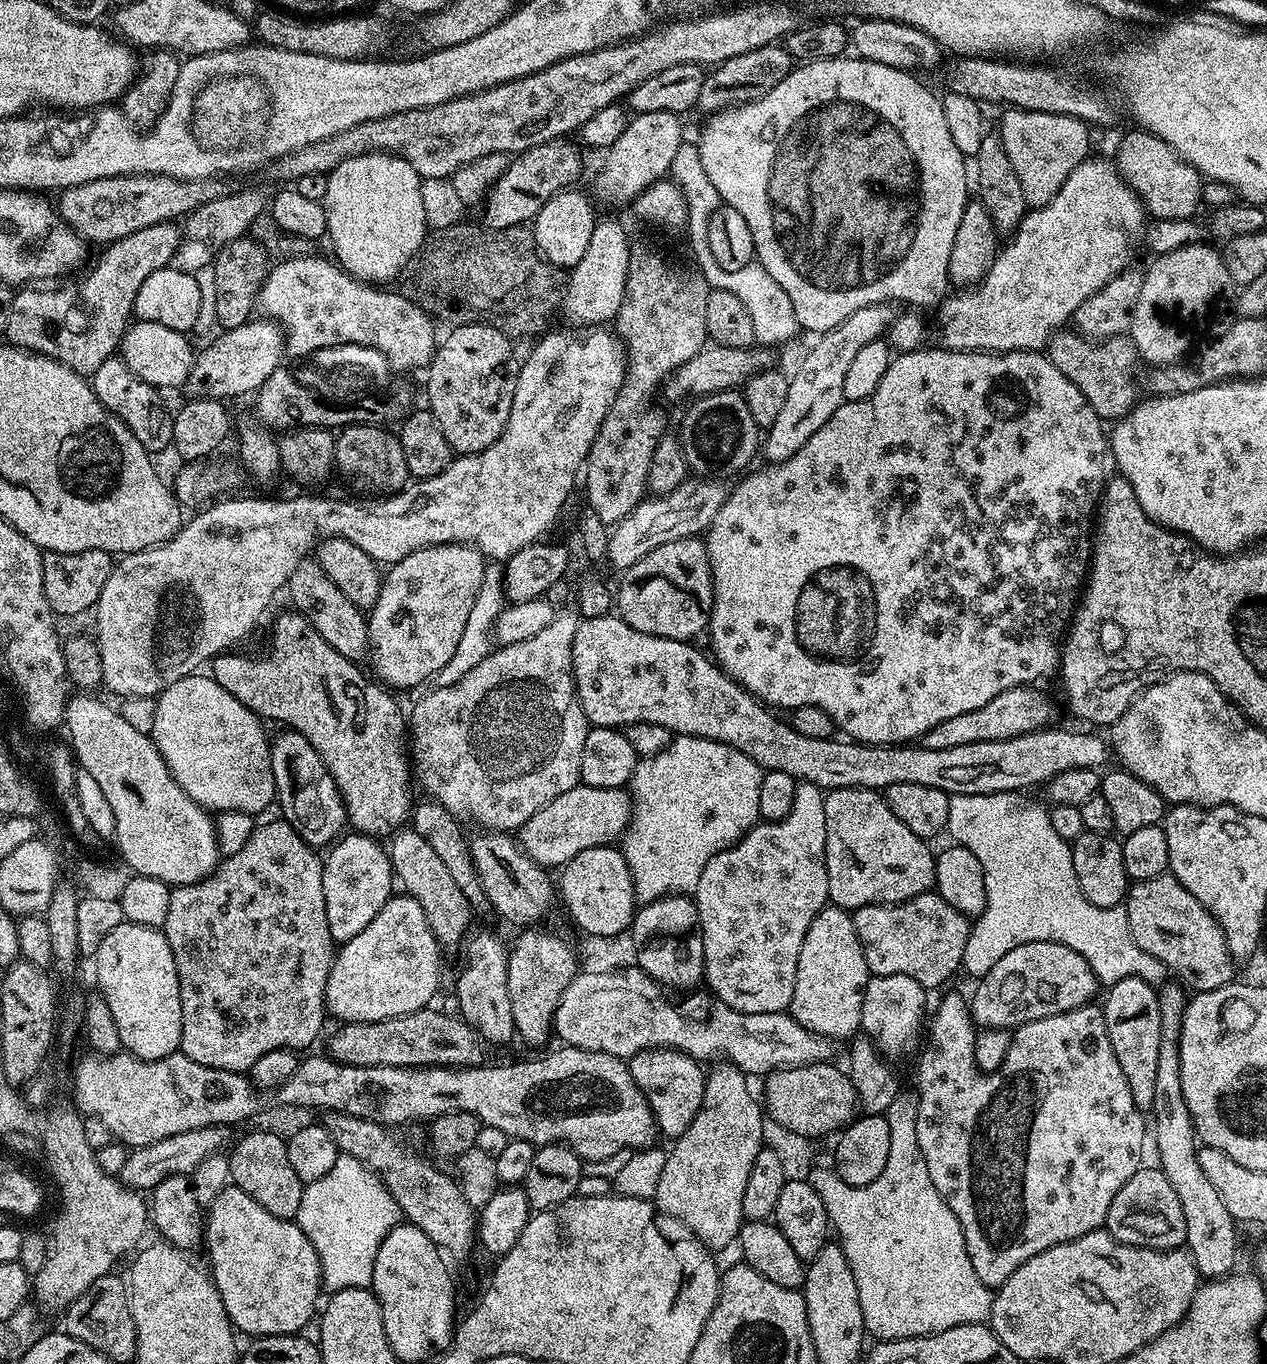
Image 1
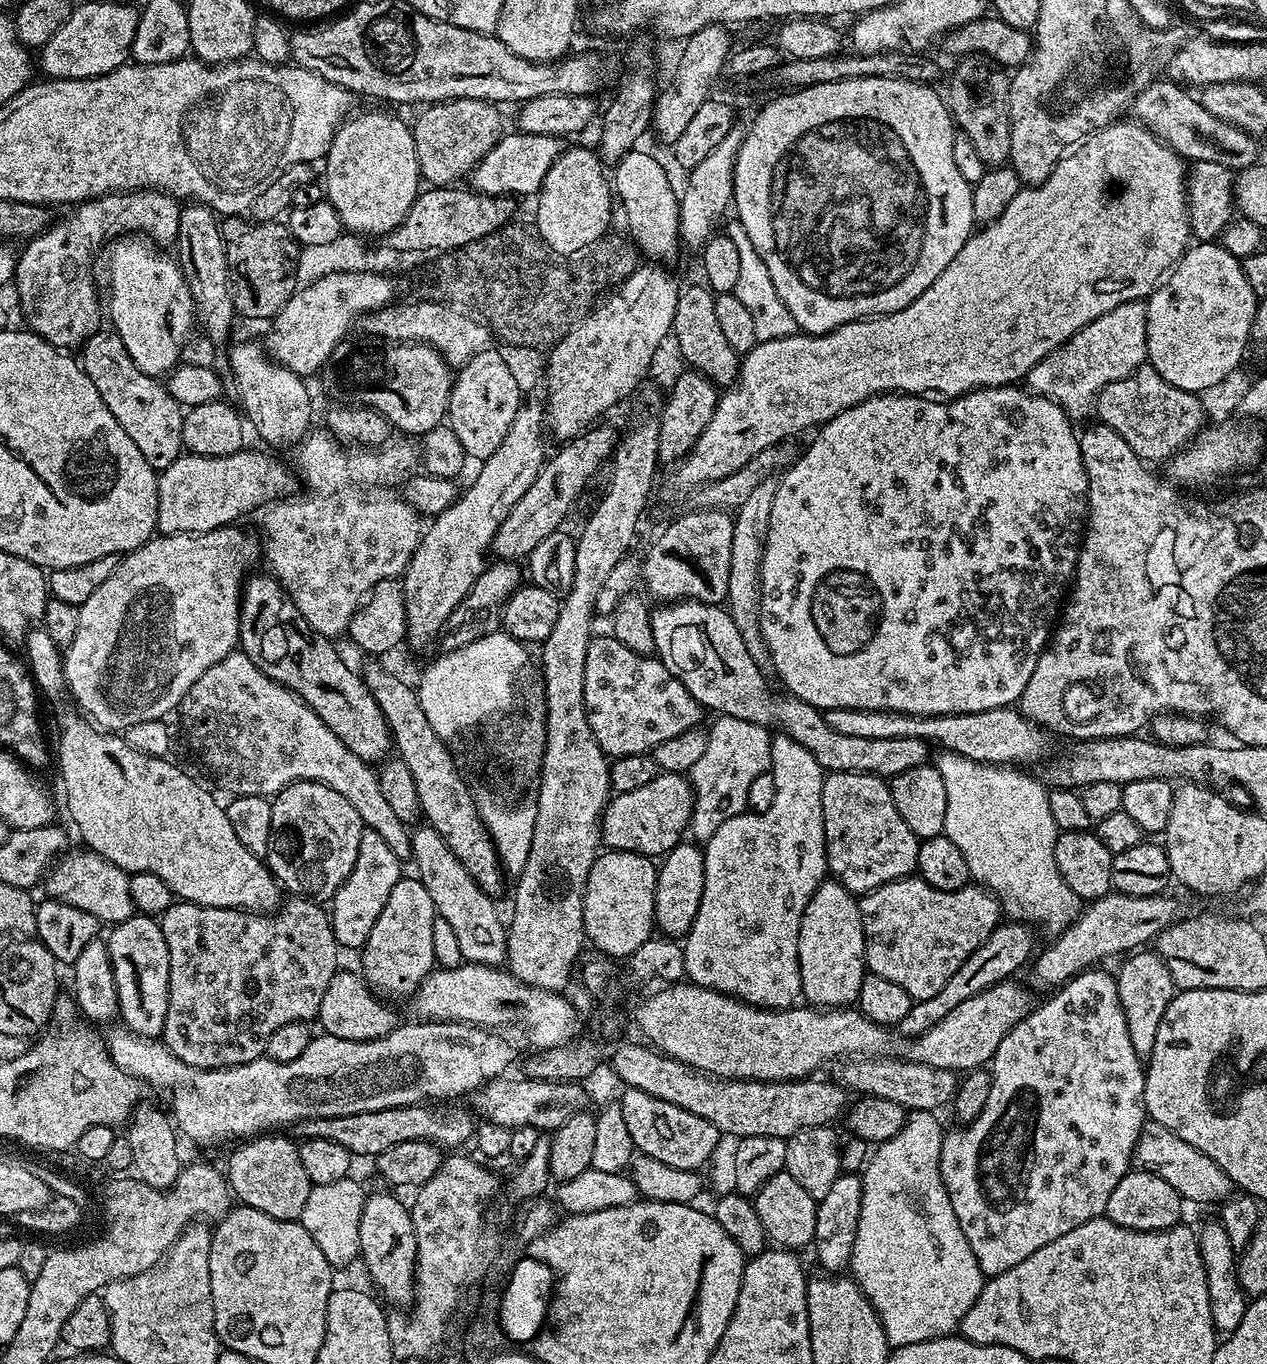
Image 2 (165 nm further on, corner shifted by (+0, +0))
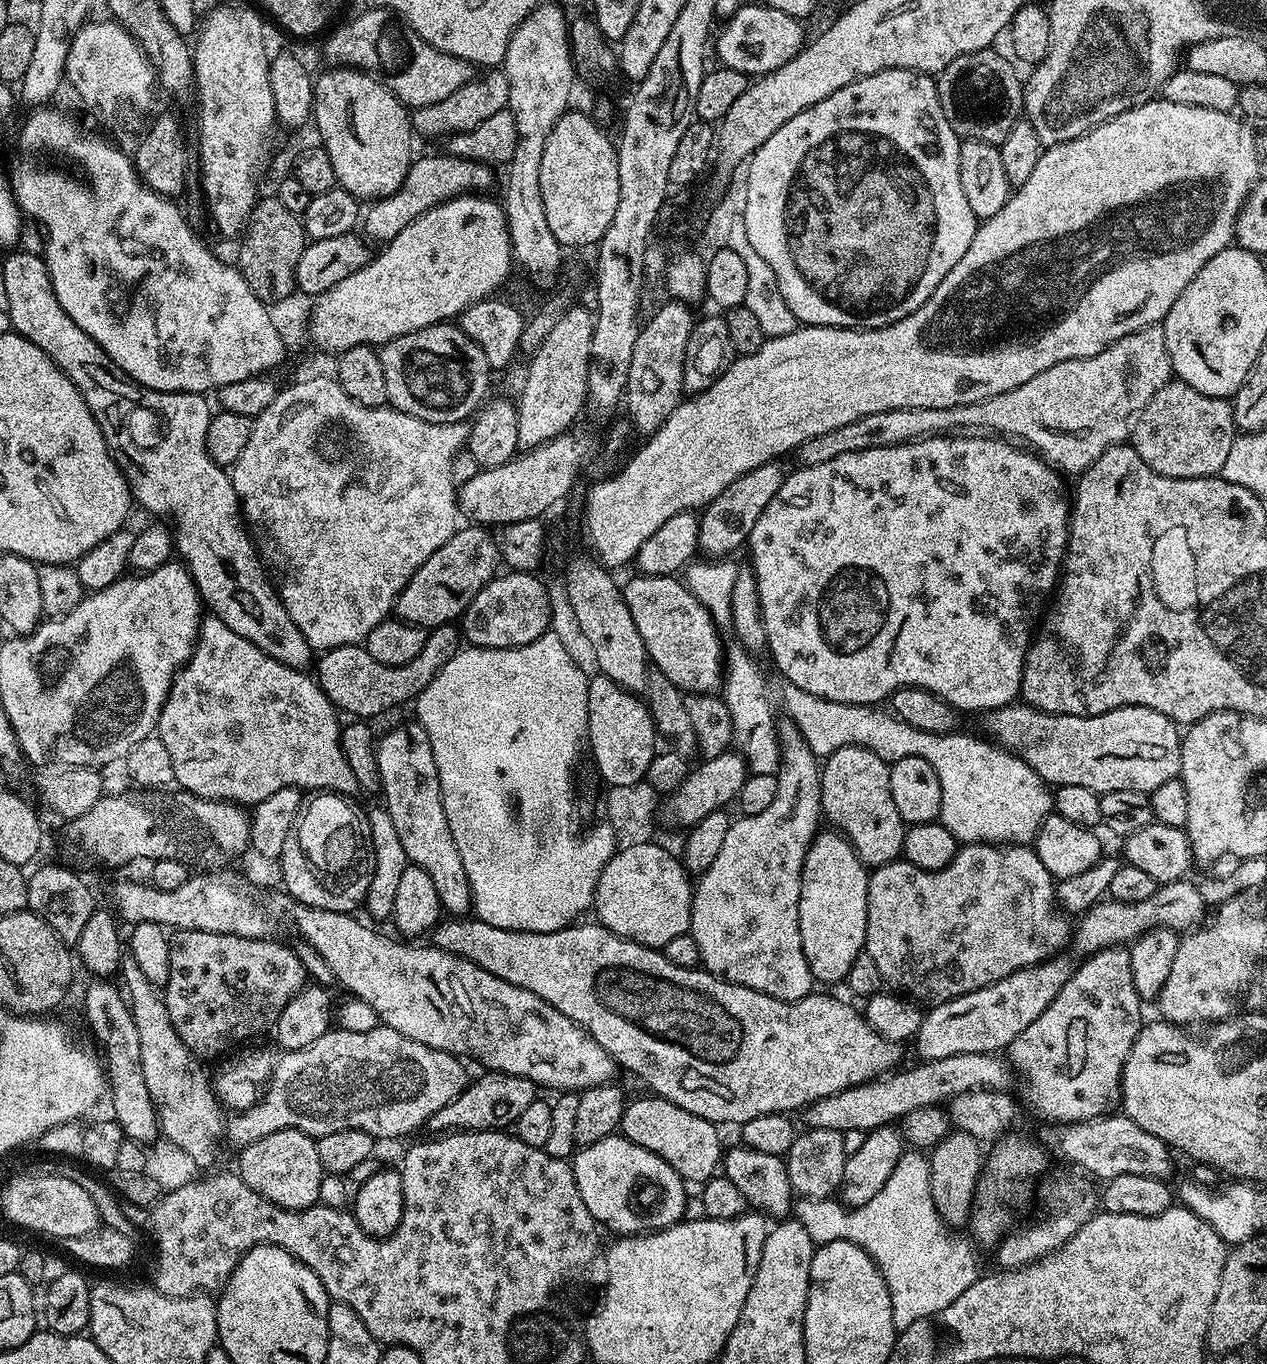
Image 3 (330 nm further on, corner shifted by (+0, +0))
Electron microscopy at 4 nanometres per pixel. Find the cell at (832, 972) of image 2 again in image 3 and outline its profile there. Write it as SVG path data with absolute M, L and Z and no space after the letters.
M817 831L812 839L810 850L806 854L806 862L802 866L802 886L798 902L798 926L802 938L802 954L806 954L806 962L810 966L810 974L817 985L836 984L847 981L850 966L854 966L854 958L864 951L866 938L866 910L868 909L869 869L860 861L854 846L839 831Z

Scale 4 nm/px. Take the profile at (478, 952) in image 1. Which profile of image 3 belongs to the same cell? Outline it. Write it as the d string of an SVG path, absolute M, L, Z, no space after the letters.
M419 722L411 723L390 729L376 744L375 775L378 784L384 787L382 804L398 830L398 839L402 841L402 850L406 850L408 863L426 870L434 881L441 909L449 917L464 918L472 912L470 878L466 878L466 866L462 866L458 846L454 846L454 834L450 834L446 822L430 738Z

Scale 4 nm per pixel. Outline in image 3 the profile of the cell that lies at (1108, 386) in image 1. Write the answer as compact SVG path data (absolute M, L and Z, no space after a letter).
M1179 378L1169 380L1135 421L1130 443L1136 453L1154 470L1170 478L1202 478L1221 475L1238 429L1232 417L1233 405L1227 399L1207 396Z

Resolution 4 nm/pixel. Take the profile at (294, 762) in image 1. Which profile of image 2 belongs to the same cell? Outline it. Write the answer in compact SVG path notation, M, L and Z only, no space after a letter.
M296 780L290 786L283 788L277 796L271 797L271 802L272 844L268 848L266 863L273 876L276 877L276 883L280 885L285 893L296 898L315 900L317 902L331 901L332 895L342 886L342 882L346 882L346 878L350 878L350 872L354 870L354 862L358 858L358 842L362 842L362 834L365 829L362 818L358 818L358 810L354 810L354 806L350 802L346 802L346 798L342 798L342 794L338 794L338 790L330 790L330 786L319 784L316 780Z

